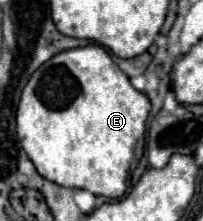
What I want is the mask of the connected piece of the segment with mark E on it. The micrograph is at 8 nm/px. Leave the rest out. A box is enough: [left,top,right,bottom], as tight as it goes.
[16,44,150,198]

